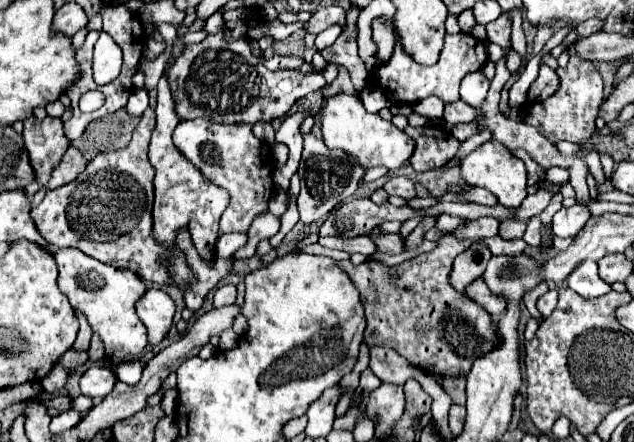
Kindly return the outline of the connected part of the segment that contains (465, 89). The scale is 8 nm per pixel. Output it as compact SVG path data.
M482 71L468 73L460 85L460 99L478 109L482 105L482 101L486 99L488 87L490 87L490 81L484 77Z

